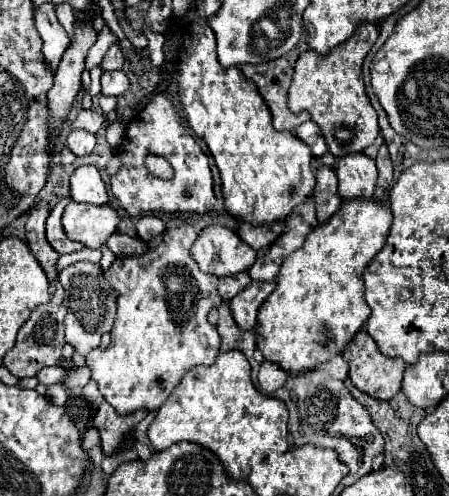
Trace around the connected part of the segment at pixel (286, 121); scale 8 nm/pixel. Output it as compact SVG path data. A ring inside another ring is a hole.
M285 58L263 64L245 64L241 70L257 84L259 94L273 114L273 126L277 130L295 130L299 124L309 120L309 112L293 114L287 106L287 90L291 86L293 66Z

